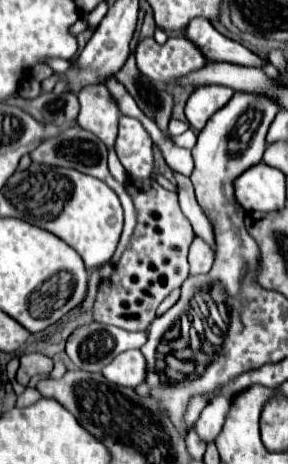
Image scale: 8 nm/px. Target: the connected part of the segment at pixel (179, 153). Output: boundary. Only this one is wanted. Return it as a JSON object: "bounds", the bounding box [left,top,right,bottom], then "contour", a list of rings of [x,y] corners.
{"bounds":[140,117,194,175],"contour":[[[142,117],[140,121],[142,121],[142,125],[146,127],[146,131],[150,133],[152,141],[160,147],[160,151],[162,151],[162,155],[164,155],[164,159],[166,159],[168,167],[170,167],[172,171],[176,171],[176,173],[190,175],[190,173],[192,173],[192,169],[194,169],[192,151],[190,151],[190,149],[176,147],[176,145],[174,145],[174,141],[172,141],[172,137],[170,137],[170,135],[166,135],[166,133],[162,133],[162,129],[158,129],[158,125],[156,125],[152,119]]]}

